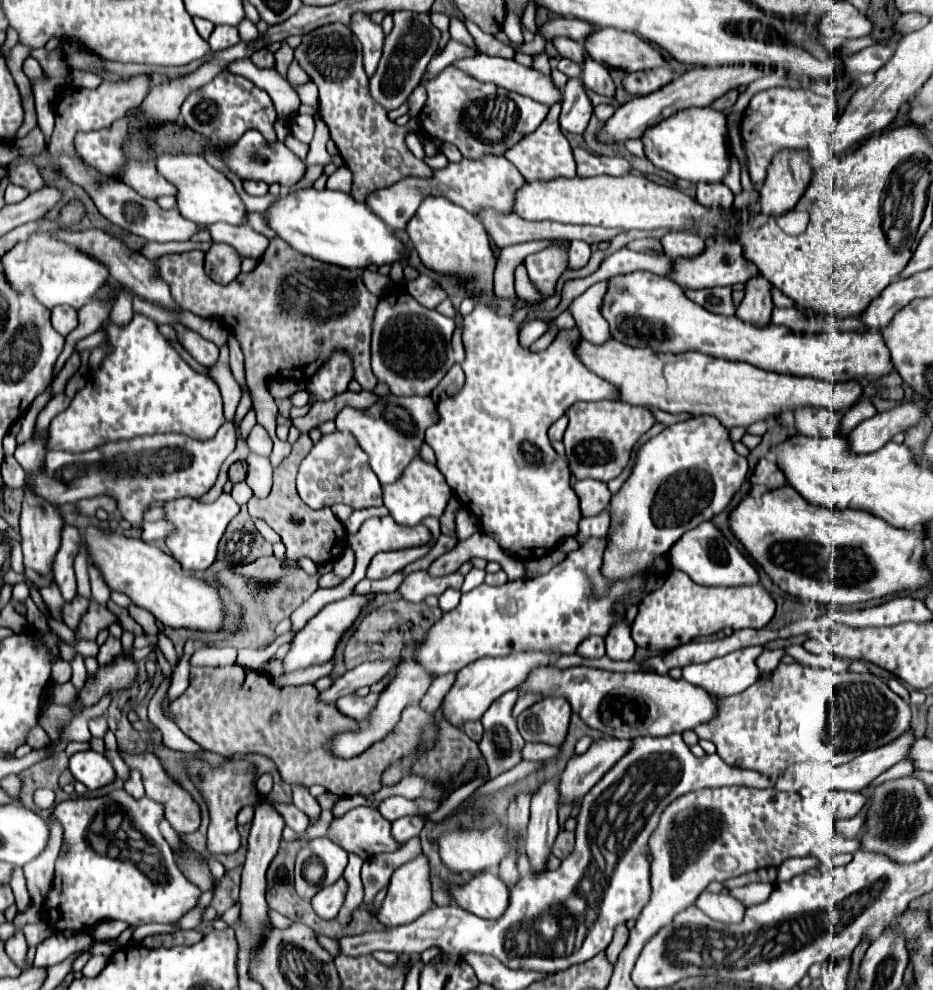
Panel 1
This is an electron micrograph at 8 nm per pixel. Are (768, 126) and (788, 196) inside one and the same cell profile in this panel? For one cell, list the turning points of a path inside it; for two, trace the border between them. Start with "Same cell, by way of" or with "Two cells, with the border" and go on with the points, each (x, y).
Two cells, with the border (759, 190), (766, 179), (770, 160), (780, 150), (784, 148), (809, 149)

